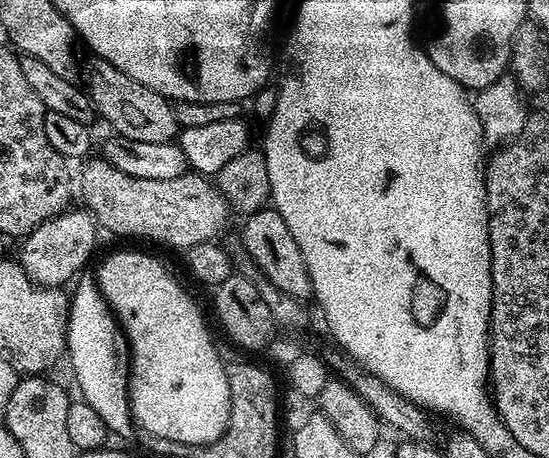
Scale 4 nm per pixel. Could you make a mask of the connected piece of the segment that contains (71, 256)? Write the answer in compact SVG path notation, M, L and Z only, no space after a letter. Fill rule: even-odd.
M66 210L52 216L50 220L43 222L34 232L24 237L22 244L25 245L21 248L19 262L25 273L44 288L61 288L69 279L72 281L82 271L80 268L92 258L93 251L97 248L97 232L99 233L97 221L88 211L73 211Z

